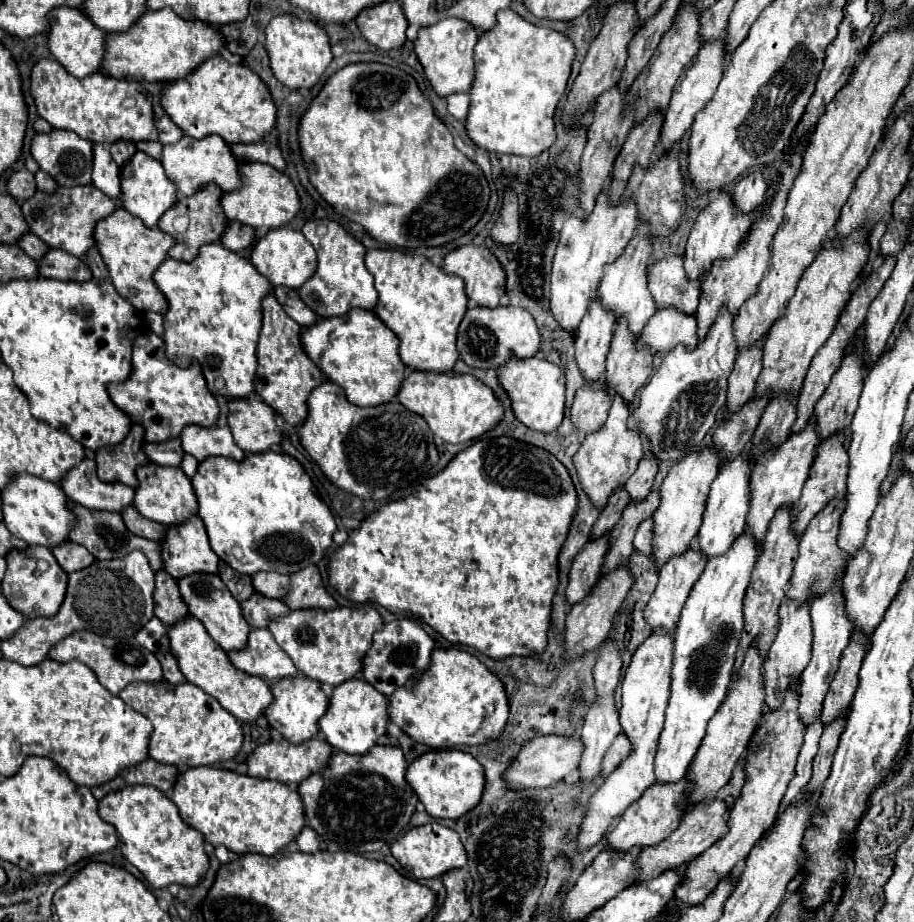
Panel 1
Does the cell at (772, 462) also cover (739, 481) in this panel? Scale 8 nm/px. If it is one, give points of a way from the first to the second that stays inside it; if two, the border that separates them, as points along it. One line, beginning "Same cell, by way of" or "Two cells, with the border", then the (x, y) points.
Two cells, with the border (746, 530), (746, 518), (748, 517), (748, 512), (750, 509), (749, 477), (751, 476), (752, 470), (754, 469), (754, 464)

